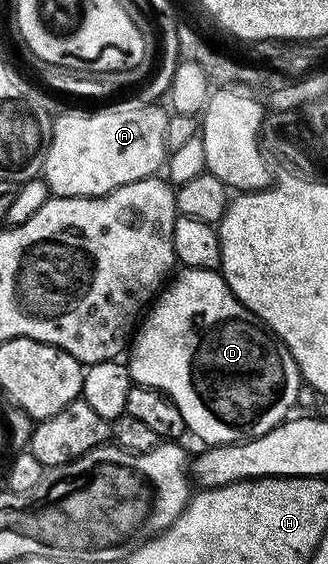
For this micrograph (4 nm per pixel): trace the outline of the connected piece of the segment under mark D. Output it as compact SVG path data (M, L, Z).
M182 269L168 283L167 288L162 289L156 295L155 301L148 307L147 313L140 319L139 325L131 339L131 345L127 350L127 365L129 376L134 383L139 386L153 386L157 390L163 391L183 412L185 429L191 435L194 434L199 441L205 442L206 447L226 446L238 440L248 440L258 438L267 432L274 430L279 423L286 421L290 417L293 405L297 402L297 397L301 394L303 379L291 352L281 343L280 338L269 329L265 323L259 321L250 310L231 292L231 288L225 283L224 278L216 270L186 270Z

